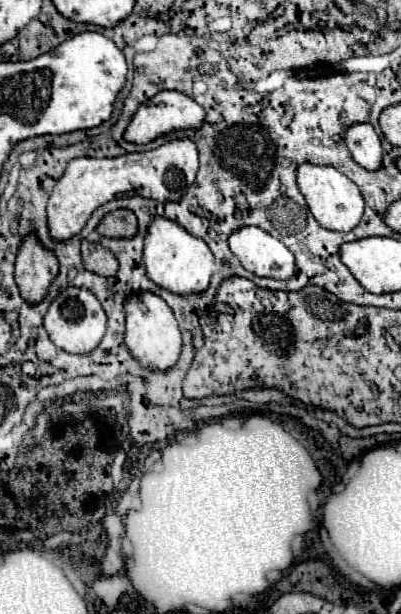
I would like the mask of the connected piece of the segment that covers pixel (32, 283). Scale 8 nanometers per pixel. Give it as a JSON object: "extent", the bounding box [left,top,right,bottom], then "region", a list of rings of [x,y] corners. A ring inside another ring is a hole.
{"extent":[16,235,58,303],"region":[[[34,235],[26,237],[16,257],[16,285],[20,295],[30,303],[40,303],[58,275],[56,257],[46,251]]]}

